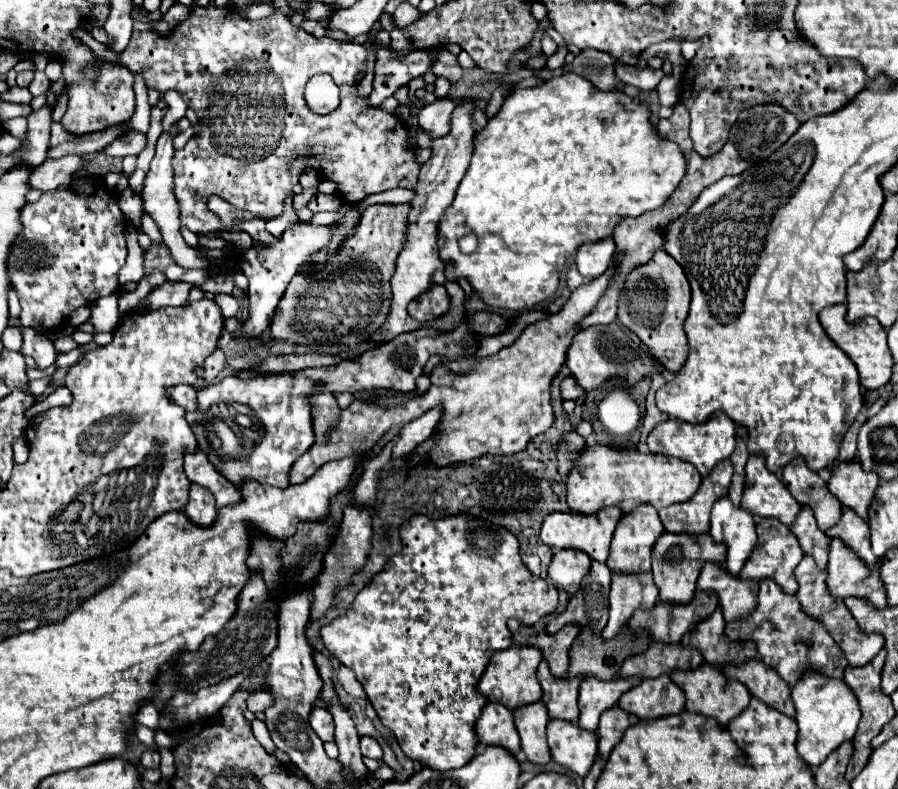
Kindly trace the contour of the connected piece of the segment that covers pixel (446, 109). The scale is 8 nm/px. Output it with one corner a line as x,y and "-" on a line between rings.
449,98
435,100
427,104
419,114
419,128
427,132
431,138
441,138
449,132
449,120
455,104

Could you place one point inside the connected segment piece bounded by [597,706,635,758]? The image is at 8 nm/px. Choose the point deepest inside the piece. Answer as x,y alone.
614,722

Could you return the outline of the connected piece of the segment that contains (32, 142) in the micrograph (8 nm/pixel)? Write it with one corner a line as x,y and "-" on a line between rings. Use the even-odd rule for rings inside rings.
57,98
51,104
45,104
41,110
33,112
27,118
27,138
21,142
21,148
25,146
27,152
21,154
17,164
27,164
27,168
35,168
45,160
45,154
49,150
49,134
51,134
51,112
57,104

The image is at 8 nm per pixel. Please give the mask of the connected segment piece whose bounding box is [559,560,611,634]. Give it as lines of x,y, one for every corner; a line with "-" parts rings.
591,562
591,572
583,578
579,592
569,598
565,612
559,614
563,622
589,624
595,634
601,634
607,624
609,610
609,586
611,586
611,570
603,562

